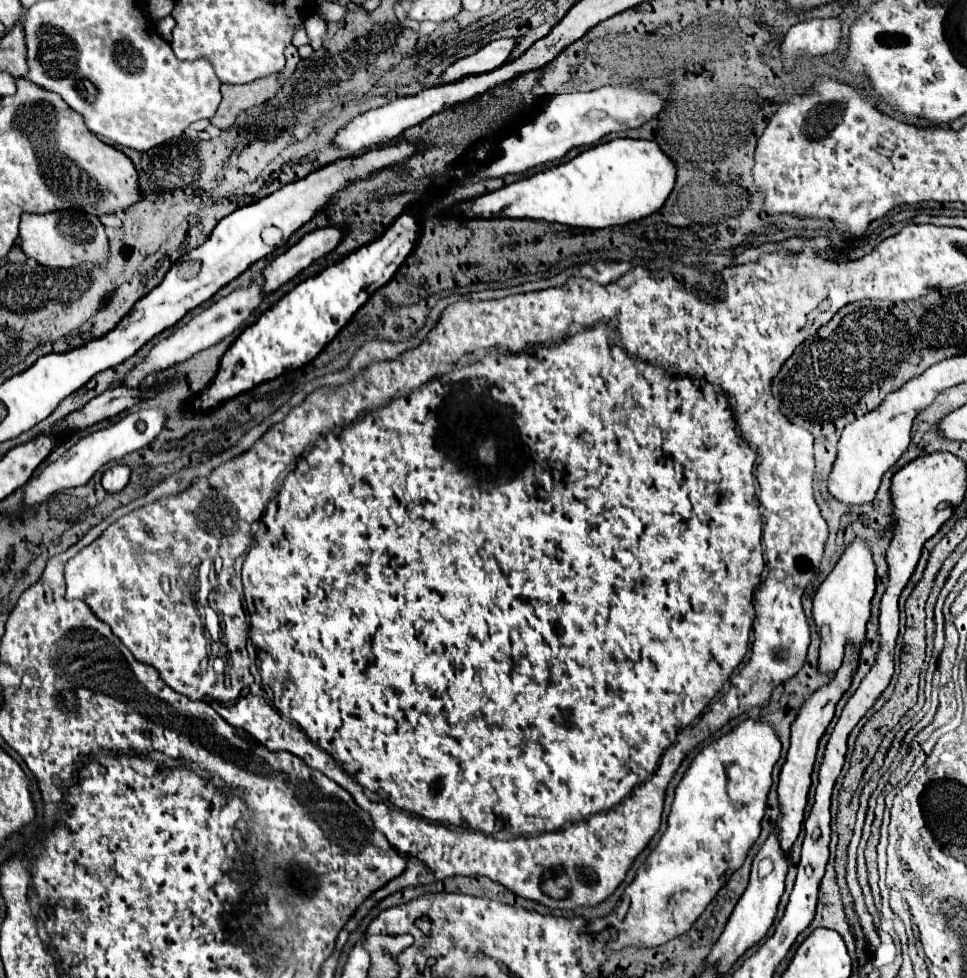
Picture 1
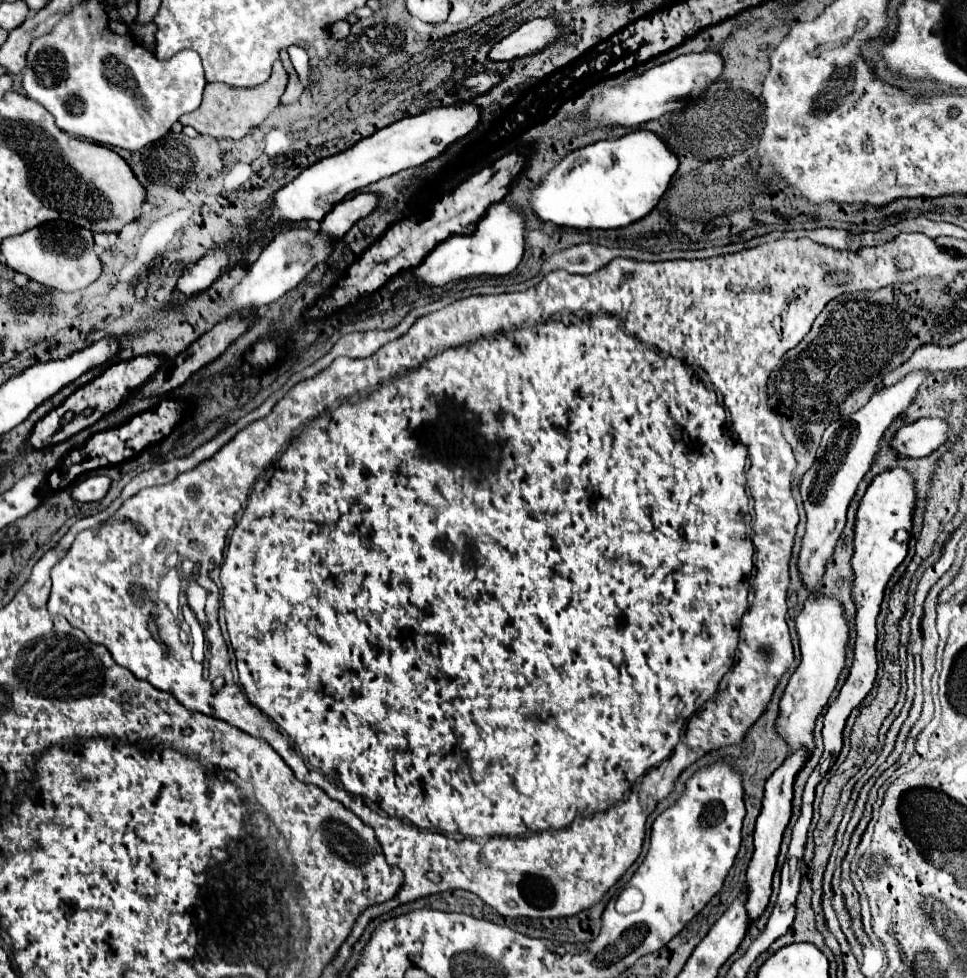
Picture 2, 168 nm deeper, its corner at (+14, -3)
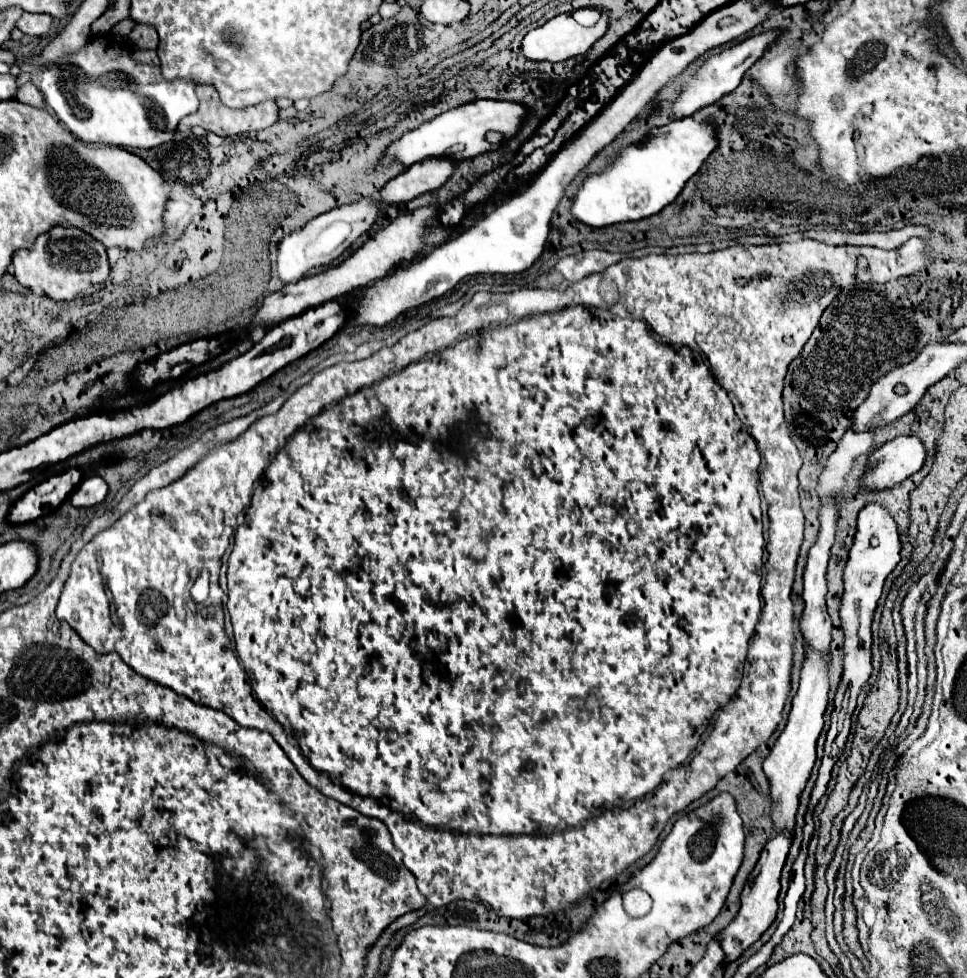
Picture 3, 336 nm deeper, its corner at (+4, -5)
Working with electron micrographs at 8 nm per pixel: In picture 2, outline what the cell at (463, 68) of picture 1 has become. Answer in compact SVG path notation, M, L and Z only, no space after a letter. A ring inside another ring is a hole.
M537 18L499 40L487 54L489 60L513 60L543 50L561 34L561 24L553 18Z

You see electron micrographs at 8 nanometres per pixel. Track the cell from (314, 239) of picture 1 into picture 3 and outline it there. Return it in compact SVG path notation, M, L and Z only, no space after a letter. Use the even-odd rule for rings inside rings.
M425 158L389 182L381 190L381 202L401 204L425 192L433 192L453 176L455 166L457 162L451 158Z

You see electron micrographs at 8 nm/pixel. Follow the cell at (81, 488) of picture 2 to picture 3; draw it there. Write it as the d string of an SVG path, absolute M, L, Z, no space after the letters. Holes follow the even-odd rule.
M85 476L83 478L83 482L79 482L75 488L73 488L73 492L69 494L69 504L71 506L77 506L77 508L81 508L81 506L95 506L95 504L99 504L99 502L103 502L103 498L107 496L107 484L105 484L105 480L103 478L99 478L99 476Z

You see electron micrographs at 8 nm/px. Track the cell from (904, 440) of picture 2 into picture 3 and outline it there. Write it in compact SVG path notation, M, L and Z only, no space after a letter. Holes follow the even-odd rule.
M899 436L869 454L869 464L861 476L867 490L885 490L901 484L905 478L921 470L925 462L925 446L915 436Z

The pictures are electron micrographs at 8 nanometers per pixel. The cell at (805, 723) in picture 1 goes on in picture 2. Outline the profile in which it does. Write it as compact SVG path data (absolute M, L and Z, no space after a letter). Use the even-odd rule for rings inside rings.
M797 748L793 754L789 754L783 764L771 774L771 778L765 784L765 798L763 798L763 808L761 814L757 818L757 826L755 826L755 852L751 858L751 864L747 868L747 888L749 888L749 900L747 900L747 908L749 908L749 918L755 920L761 916L761 912L765 910L769 896L771 896L771 878L773 872L777 868L777 856L779 856L779 844L781 844L781 836L785 826L789 824L791 818L791 800L793 800L793 782L795 776L799 774L799 770L803 768L803 764L807 762L807 748Z

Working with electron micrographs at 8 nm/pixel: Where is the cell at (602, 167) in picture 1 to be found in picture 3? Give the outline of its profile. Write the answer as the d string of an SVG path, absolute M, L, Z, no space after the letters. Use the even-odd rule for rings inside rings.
M691 116L655 128L649 142L625 148L619 158L601 174L593 174L579 188L571 206L573 218L603 228L609 224L649 218L671 204L683 190L685 182L699 172L705 158L717 148L717 124L697 122Z

